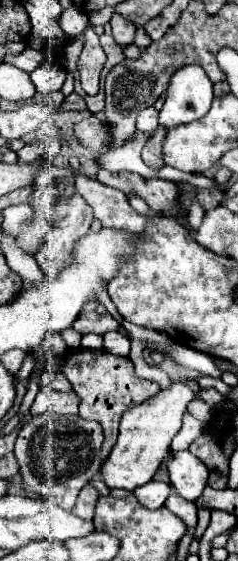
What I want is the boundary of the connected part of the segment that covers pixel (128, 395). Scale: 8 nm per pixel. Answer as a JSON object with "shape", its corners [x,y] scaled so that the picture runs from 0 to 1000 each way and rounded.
{"shape":[[[315,622],[273,633],[273,672],[307,686],[315,701],[340,708],[332,722],[332,740],[349,747],[391,747],[416,750],[441,765],[441,786],[433,786],[433,815],[458,811],[466,797],[483,793],[483,775],[500,775],[500,747],[517,733],[592,722],[626,708],[660,704],[676,690],[643,679],[584,676],[559,661],[559,647],[542,636],[500,636],[466,633],[441,622],[391,626],[391,622]]]}

